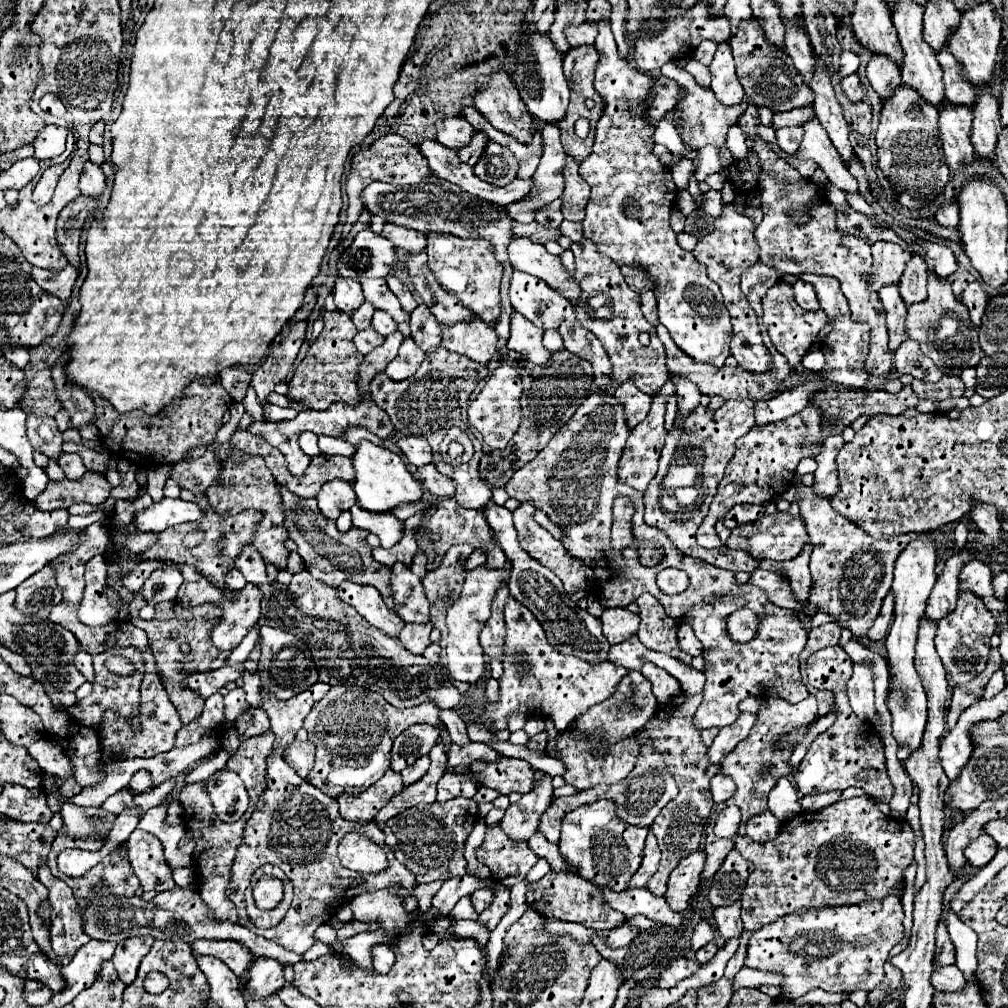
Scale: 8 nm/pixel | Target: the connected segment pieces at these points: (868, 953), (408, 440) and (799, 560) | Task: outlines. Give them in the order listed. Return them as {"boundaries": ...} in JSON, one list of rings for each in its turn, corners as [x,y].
{"boundaries":[[[[895,890],[889,898],[869,900],[869,904],[823,908],[783,916],[777,922],[753,932],[747,946],[745,966],[781,972],[785,976],[785,998],[799,998],[813,990],[813,976],[825,978],[825,990],[871,992],[883,982],[883,964],[887,962],[891,948],[903,938],[901,894],[903,890]]],[[[403,436],[397,440],[399,450],[413,466],[423,466],[431,462],[431,446],[421,436]]],[[[807,544],[807,548],[803,548],[803,552],[791,560],[791,562],[783,562],[783,564],[775,564],[771,560],[759,560],[761,568],[777,572],[783,570],[789,576],[789,584],[791,590],[795,594],[795,598],[805,604],[809,598],[809,590],[811,590],[811,574],[809,574],[809,556],[811,556],[811,544]]]]}

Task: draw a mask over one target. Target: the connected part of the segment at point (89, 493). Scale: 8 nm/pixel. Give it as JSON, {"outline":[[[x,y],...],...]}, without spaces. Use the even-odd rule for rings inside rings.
{"outline":[[[87,470],[79,480],[49,480],[47,488],[35,498],[37,510],[55,510],[55,508],[69,508],[75,502],[87,504],[101,504],[109,498],[111,484],[99,472]]]}

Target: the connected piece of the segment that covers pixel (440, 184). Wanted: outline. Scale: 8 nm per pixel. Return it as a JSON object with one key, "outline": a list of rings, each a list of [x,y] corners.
{"outline":[[[427,176],[411,188],[395,188],[385,182],[371,182],[361,192],[363,204],[371,214],[381,216],[385,222],[419,230],[423,234],[441,232],[455,234],[459,238],[483,238],[491,244],[509,244],[513,238],[511,226],[513,220],[505,206],[483,202],[477,196],[471,196],[457,184],[439,180],[439,176]]]}

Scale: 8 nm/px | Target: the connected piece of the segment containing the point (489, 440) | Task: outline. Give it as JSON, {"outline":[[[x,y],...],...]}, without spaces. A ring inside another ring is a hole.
{"outline":[[[509,364],[499,366],[497,370],[493,370],[491,378],[487,380],[487,384],[483,386],[483,390],[479,392],[479,396],[469,404],[467,408],[467,416],[469,416],[469,424],[475,426],[485,444],[493,446],[493,448],[505,448],[507,442],[513,438],[513,434],[517,432],[519,424],[521,424],[521,376],[517,374],[517,370]]]}

